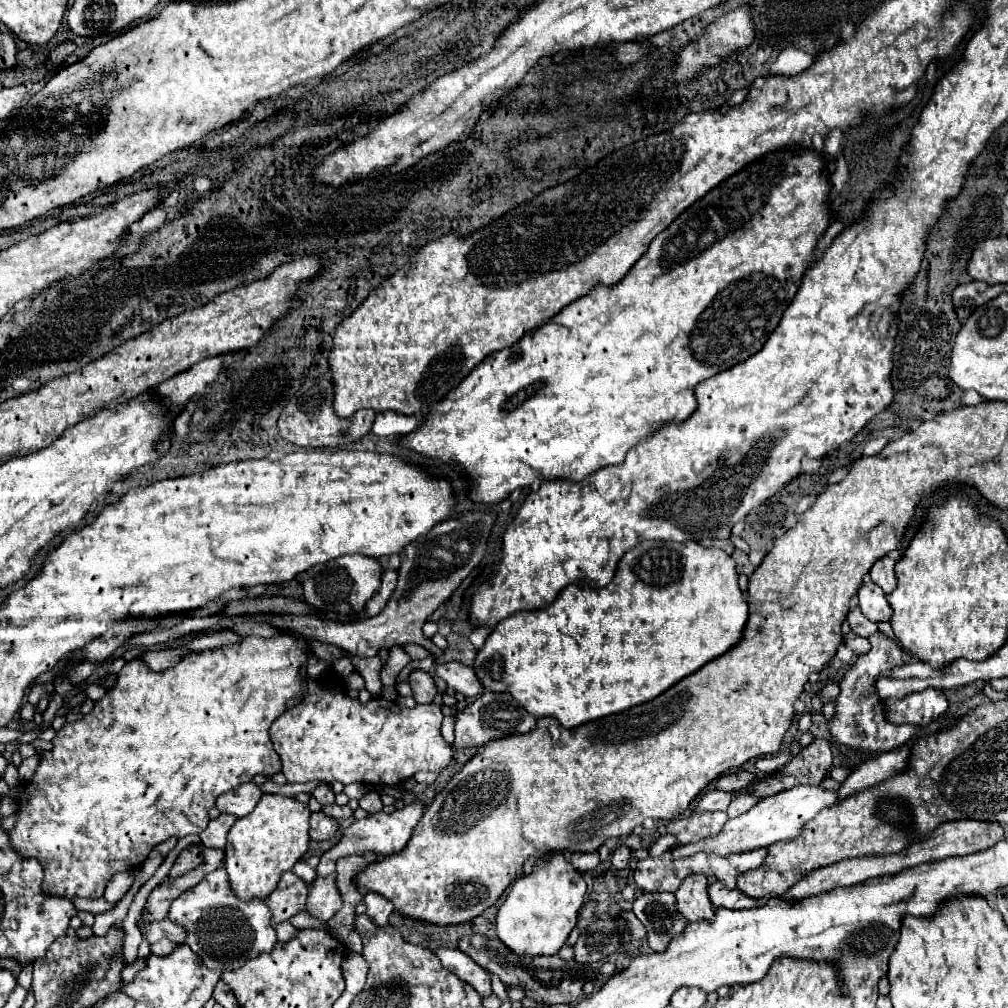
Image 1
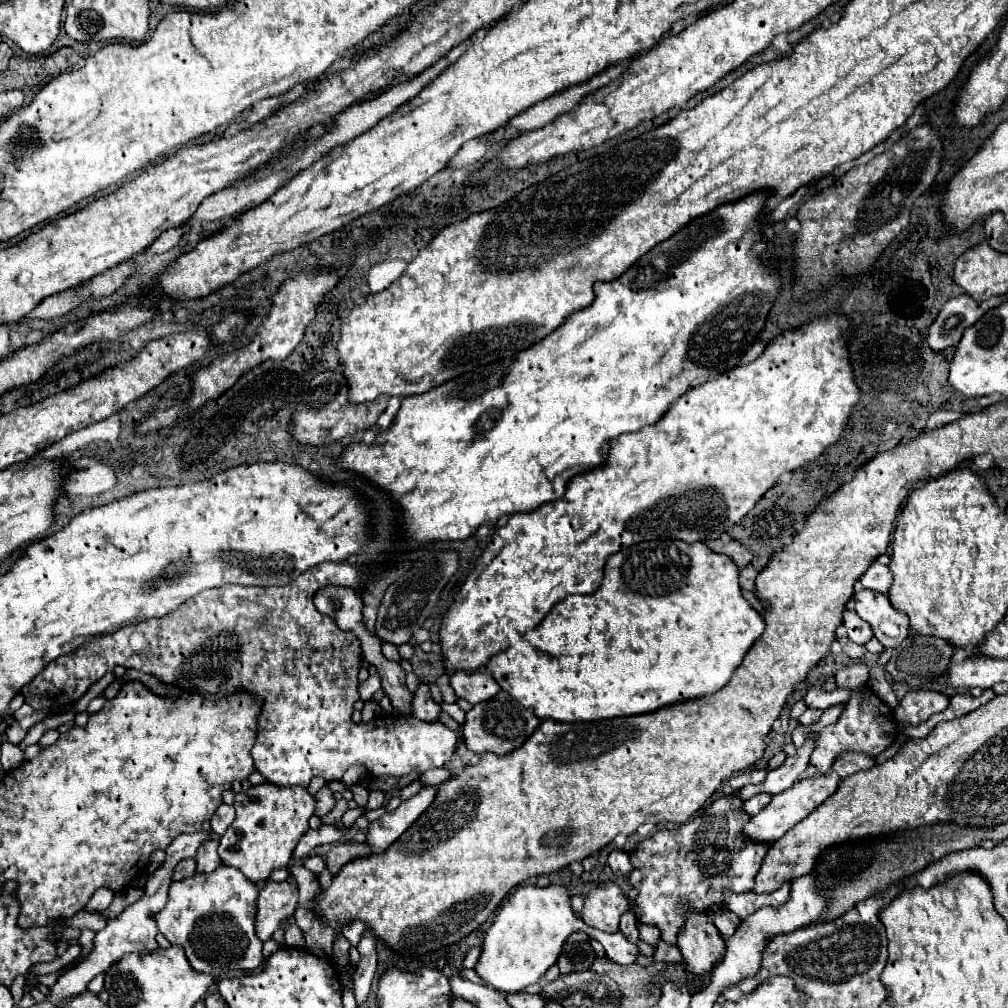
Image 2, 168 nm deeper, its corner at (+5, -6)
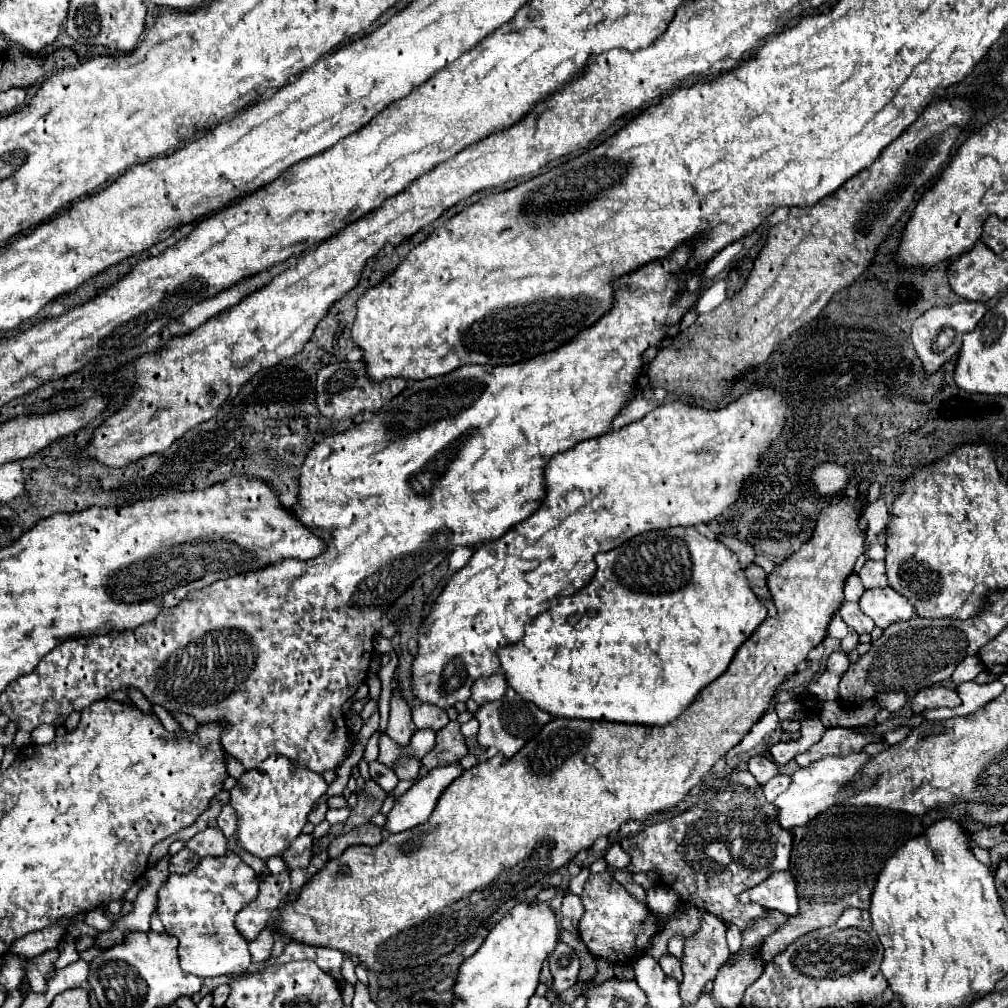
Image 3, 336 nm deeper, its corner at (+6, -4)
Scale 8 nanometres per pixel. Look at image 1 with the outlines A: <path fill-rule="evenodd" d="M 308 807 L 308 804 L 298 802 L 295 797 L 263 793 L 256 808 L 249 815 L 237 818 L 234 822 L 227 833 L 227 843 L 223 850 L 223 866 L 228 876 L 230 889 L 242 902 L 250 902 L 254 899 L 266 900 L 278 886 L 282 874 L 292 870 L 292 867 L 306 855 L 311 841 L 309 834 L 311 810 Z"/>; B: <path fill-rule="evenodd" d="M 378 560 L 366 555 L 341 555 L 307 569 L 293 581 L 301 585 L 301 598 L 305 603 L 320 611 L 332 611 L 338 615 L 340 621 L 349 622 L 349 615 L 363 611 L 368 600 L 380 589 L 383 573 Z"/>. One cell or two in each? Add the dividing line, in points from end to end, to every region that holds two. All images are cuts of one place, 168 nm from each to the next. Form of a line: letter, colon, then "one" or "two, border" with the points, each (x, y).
A: one
B: one

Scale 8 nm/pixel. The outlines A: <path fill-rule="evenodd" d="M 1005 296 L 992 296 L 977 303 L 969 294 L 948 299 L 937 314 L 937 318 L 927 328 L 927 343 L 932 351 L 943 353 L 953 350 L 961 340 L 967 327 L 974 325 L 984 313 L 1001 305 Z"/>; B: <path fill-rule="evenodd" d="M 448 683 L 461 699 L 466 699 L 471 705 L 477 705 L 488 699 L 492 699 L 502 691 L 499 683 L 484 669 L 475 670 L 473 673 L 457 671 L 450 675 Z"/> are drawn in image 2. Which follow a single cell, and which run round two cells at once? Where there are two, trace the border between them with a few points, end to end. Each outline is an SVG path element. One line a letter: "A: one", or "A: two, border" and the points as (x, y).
A: one
B: one

